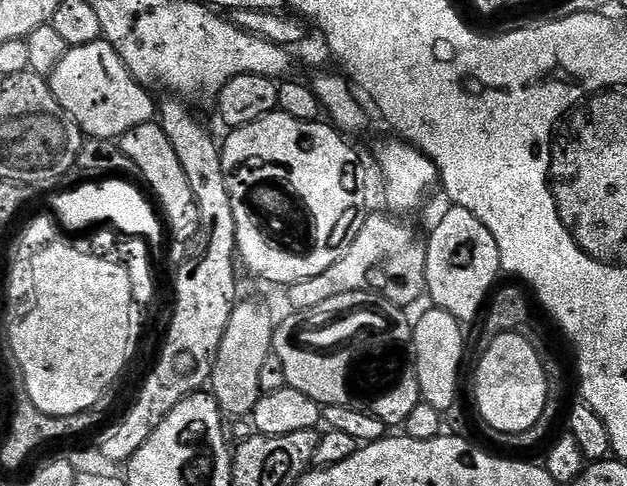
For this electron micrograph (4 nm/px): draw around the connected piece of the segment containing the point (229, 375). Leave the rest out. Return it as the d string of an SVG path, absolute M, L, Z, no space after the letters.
M238 301L231 312L231 320L227 320L227 332L223 332L223 340L219 344L217 359L213 365L213 377L211 379L211 393L219 404L222 415L233 418L241 418L252 415L255 404L262 396L259 388L259 372L263 369L263 360L273 353L273 331L275 329L275 318L273 322L273 310L265 302Z

